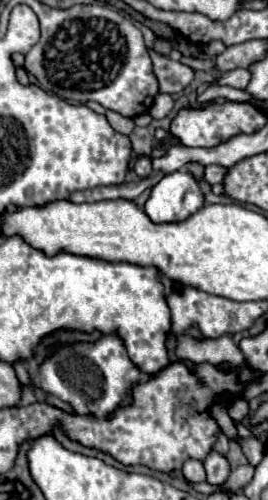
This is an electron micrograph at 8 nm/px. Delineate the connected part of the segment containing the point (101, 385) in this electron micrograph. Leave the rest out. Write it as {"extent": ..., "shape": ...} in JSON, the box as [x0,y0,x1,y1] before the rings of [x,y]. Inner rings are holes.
{"extent":[39,333,151,417],"shape":[[[117,333],[101,335],[93,343],[71,343],[51,351],[51,355],[39,365],[41,389],[73,407],[77,415],[105,417],[113,413],[127,393],[137,385],[151,379],[149,373],[141,371],[127,355],[123,339]]]}

